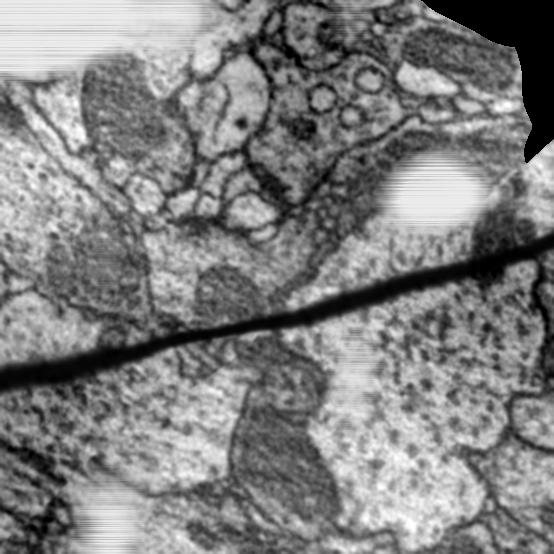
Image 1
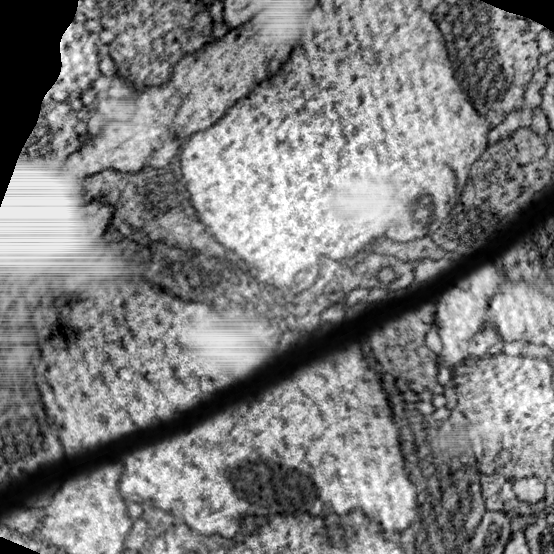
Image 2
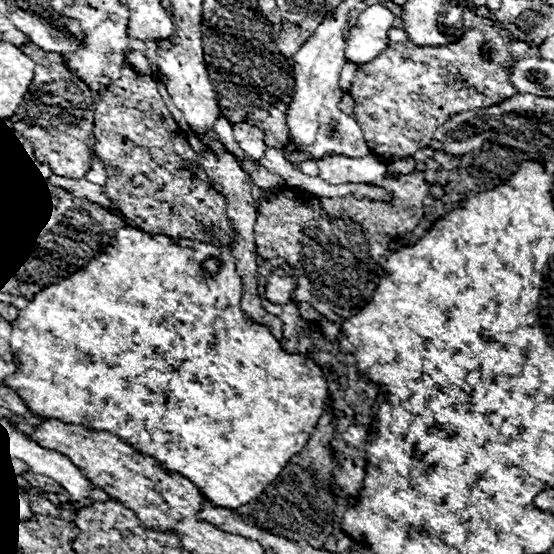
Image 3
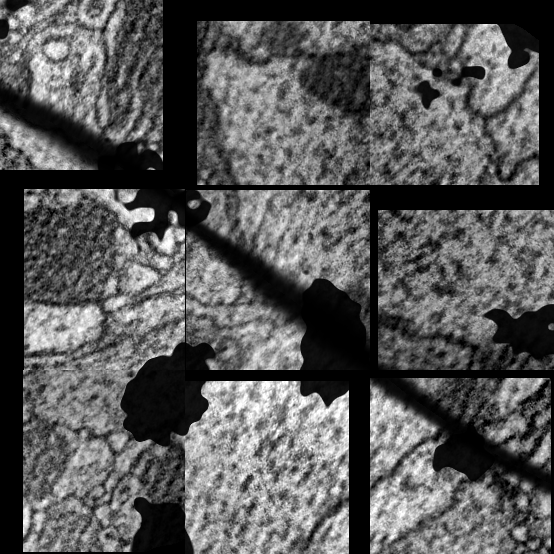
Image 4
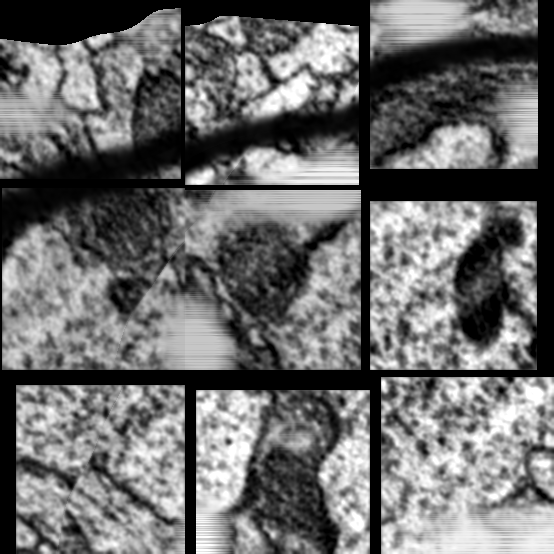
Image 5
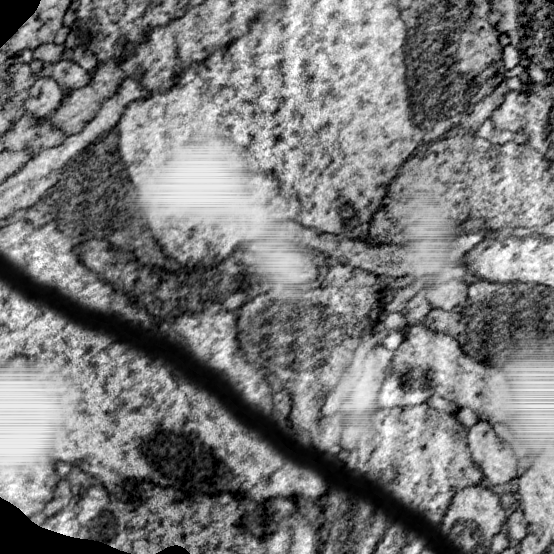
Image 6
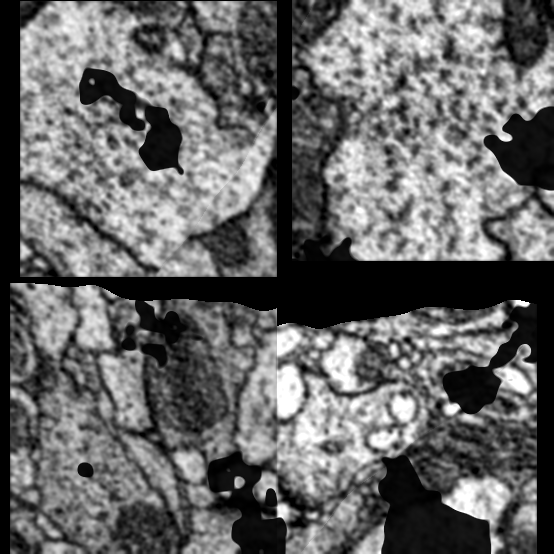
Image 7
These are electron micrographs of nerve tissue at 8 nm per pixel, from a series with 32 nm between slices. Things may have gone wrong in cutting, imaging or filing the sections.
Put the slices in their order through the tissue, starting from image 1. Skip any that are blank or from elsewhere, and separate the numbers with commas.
1, 5, 7, 2, 4, 3, 6

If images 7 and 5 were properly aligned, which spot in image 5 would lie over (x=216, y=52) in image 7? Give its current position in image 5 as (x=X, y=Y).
(x=198, y=278)

